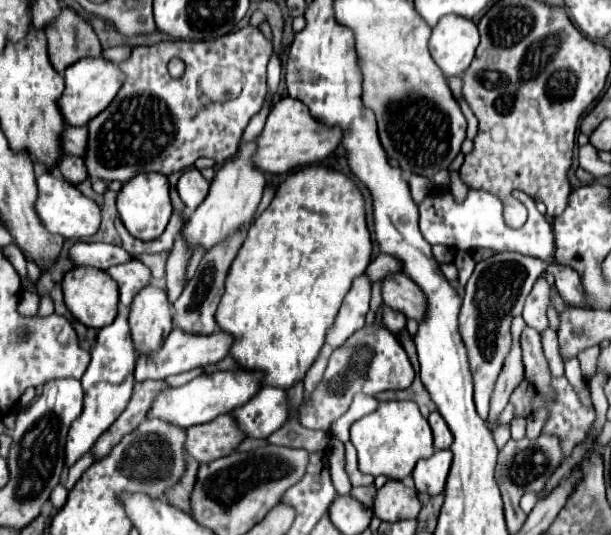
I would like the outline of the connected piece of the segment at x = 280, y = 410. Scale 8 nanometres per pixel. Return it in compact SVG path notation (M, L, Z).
M262 387L252 401L238 407L232 415L248 437L266 439L290 419L286 391L278 387Z

